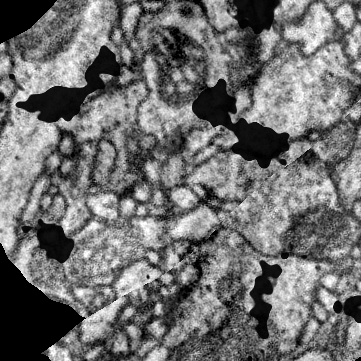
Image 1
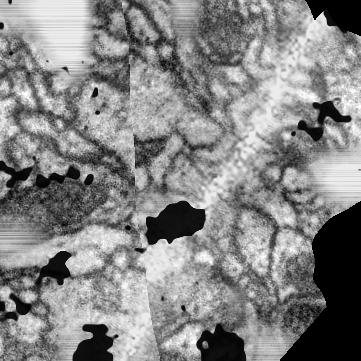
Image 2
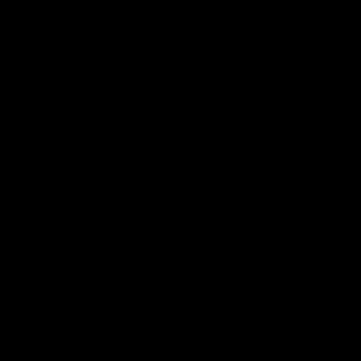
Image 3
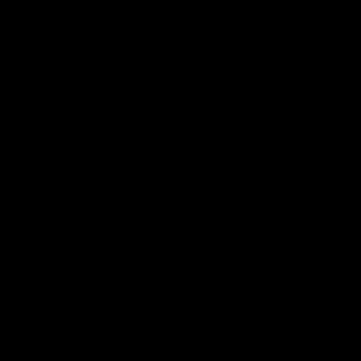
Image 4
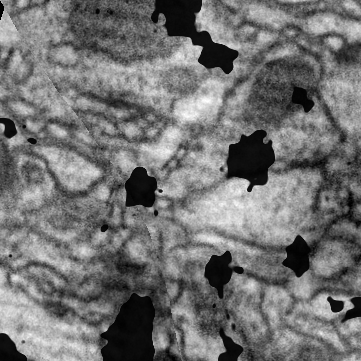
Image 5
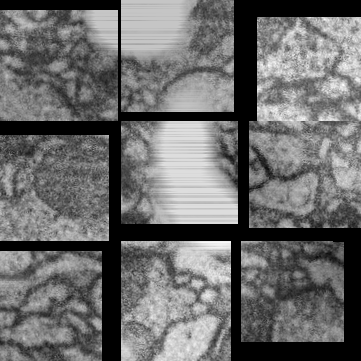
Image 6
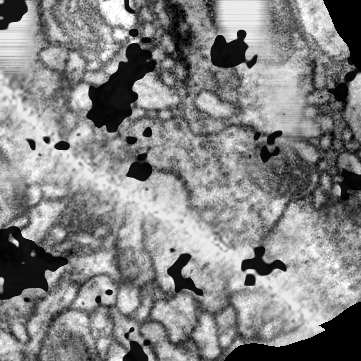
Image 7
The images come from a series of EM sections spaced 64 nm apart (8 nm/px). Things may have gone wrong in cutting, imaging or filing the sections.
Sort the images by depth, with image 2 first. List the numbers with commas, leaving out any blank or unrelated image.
2, 6, 5, 7, 1

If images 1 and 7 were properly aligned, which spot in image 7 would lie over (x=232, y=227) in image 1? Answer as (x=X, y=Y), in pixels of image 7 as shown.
(x=202, y=136)

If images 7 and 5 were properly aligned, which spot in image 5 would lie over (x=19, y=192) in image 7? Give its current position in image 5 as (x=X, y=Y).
(x=168, y=359)

